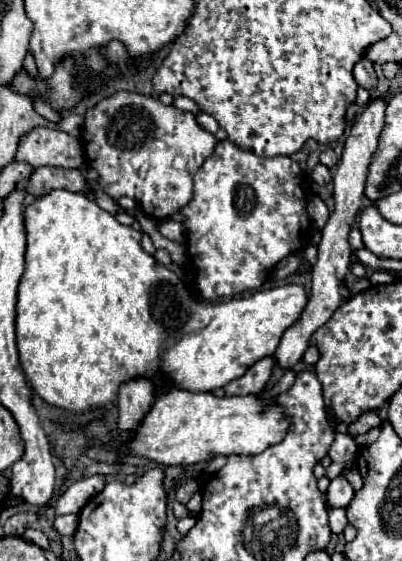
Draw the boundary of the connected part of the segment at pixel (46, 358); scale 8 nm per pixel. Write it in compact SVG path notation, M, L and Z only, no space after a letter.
M52 190L50 194L38 198L32 206L26 208L26 270L24 276L20 280L18 286L18 306L16 306L16 342L18 342L18 352L20 352L20 364L22 370L28 378L30 388L50 406L60 406L62 410L74 412L74 414L82 414L82 412L96 412L96 410L104 410L110 412L112 408L116 408L116 398L118 398L118 390L124 382L130 382L132 378L150 378L156 376L158 372L168 376L178 388L182 390L218 390L222 386L226 386L228 382L240 378L254 362L258 362L264 356L272 356L284 330L288 326L292 326L302 308L306 306L306 292L302 286L278 286L278 288L270 288L264 292L256 292L248 298L232 298L230 302L218 302L218 304L210 304L204 300L198 300L196 296L192 296L186 288L186 284L166 266L156 264L154 256L146 254L140 248L140 238L142 232L136 232L132 226L122 226L120 222L116 222L116 218L108 212L104 212L94 200L86 198L84 194L76 194L76 192L68 192L68 190Z

